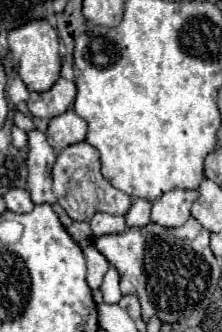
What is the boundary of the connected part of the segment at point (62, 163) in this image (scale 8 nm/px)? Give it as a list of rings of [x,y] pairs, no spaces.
[[[88,142],[72,144],[64,148],[54,166],[52,166],[52,178],[54,178],[54,194],[60,202],[60,206],[66,210],[66,214],[76,222],[90,222],[96,212],[108,212],[108,214],[126,214],[132,200],[122,190],[114,188],[102,174],[100,174],[100,156],[94,146]]]

